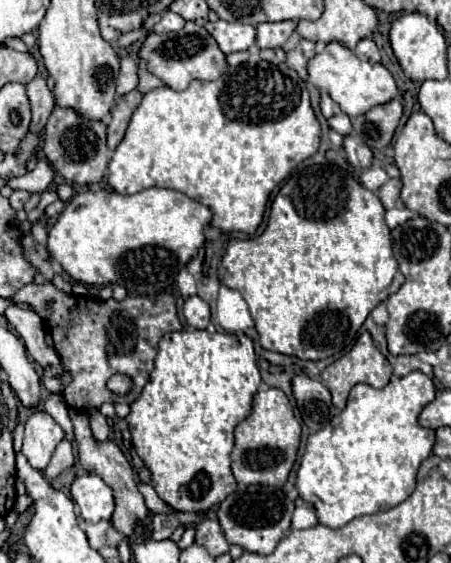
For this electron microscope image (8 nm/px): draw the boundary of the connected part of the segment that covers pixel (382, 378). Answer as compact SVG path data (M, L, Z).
M364 332L364 334L356 340L356 344L354 344L354 348L352 348L350 352L346 352L342 358L338 358L336 362L332 362L330 366L324 368L324 372L322 372L322 384L326 384L326 388L330 390L334 406L342 410L342 408L346 406L348 392L350 392L356 384L364 382L364 384L370 384L370 386L374 386L374 388L384 388L384 386L390 382L390 376L392 376L392 366L390 366L390 362L378 352L378 348L374 346L370 334Z

